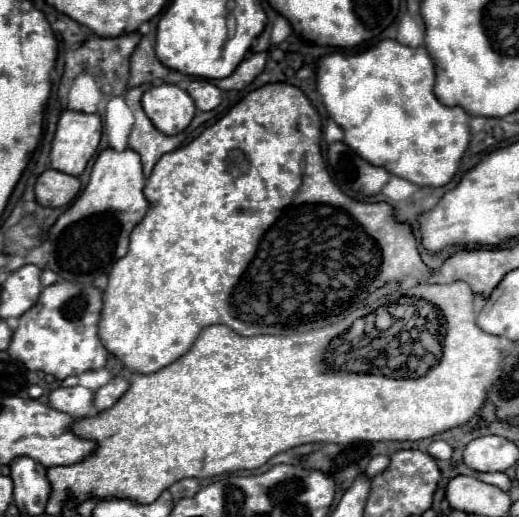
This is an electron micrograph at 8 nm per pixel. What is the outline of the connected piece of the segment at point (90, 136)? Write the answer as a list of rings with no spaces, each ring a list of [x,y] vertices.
[[[63,111],[57,123],[57,131],[53,137],[51,145],[51,167],[69,175],[81,175],[83,169],[87,167],[87,161],[95,155],[97,145],[101,139],[101,117],[97,113],[87,115],[87,113],[77,113],[77,111]]]

